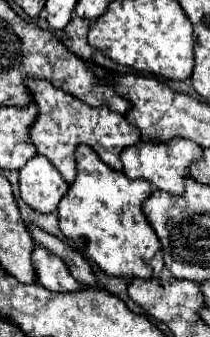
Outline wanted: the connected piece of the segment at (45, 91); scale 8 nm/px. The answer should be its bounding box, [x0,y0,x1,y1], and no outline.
[24,79,140,183]

